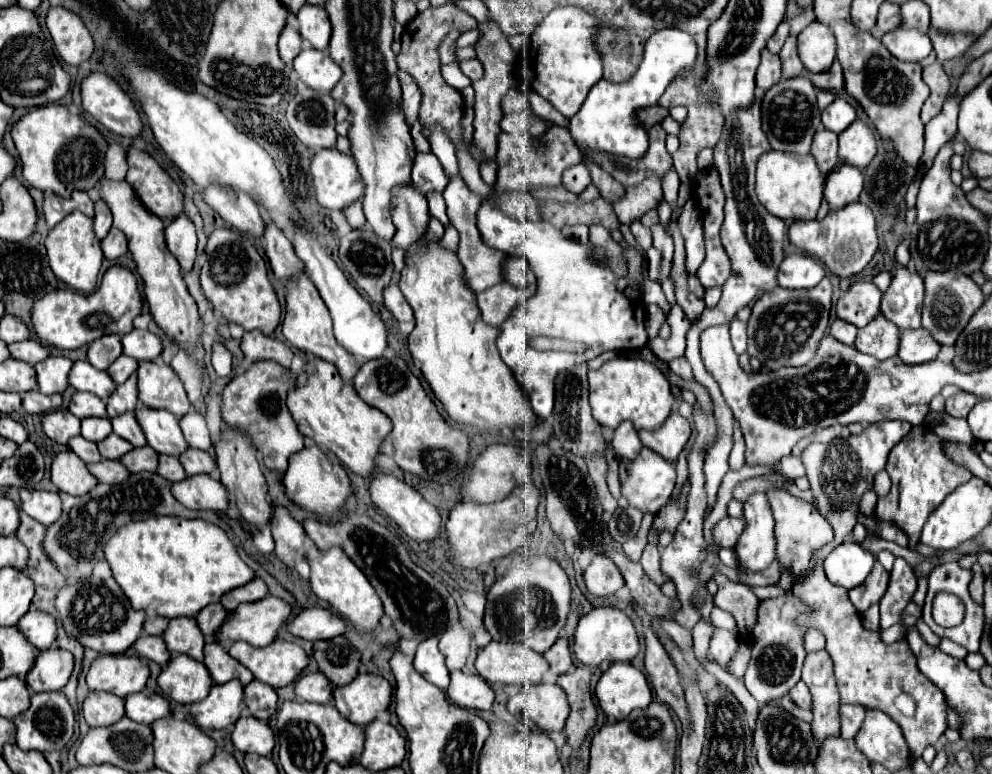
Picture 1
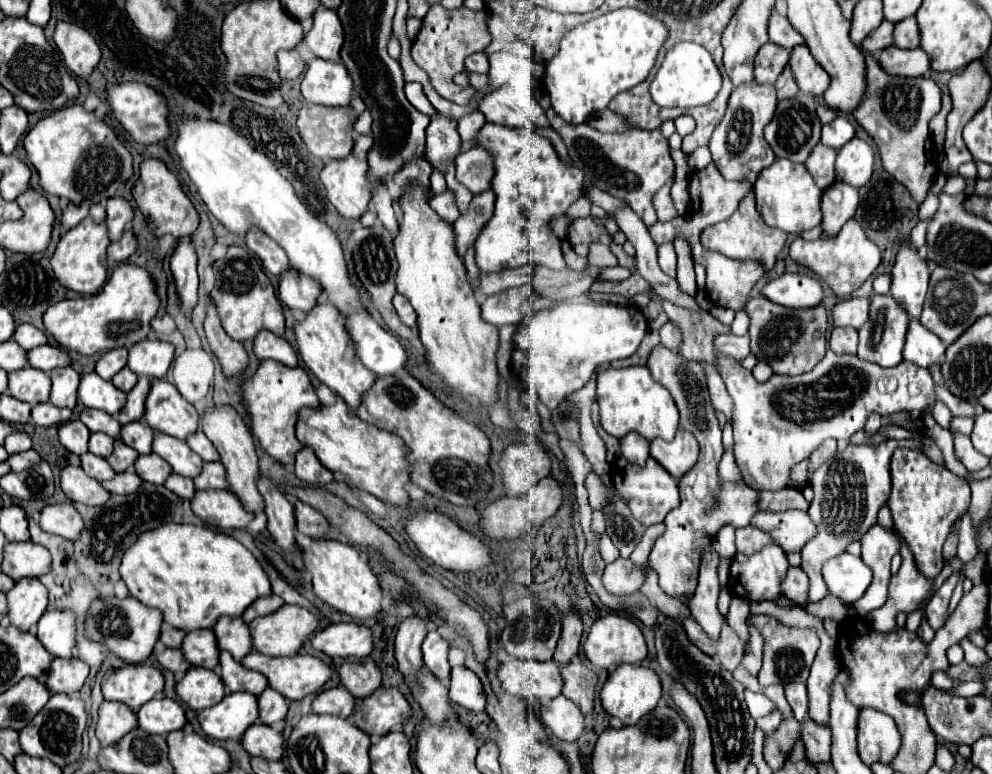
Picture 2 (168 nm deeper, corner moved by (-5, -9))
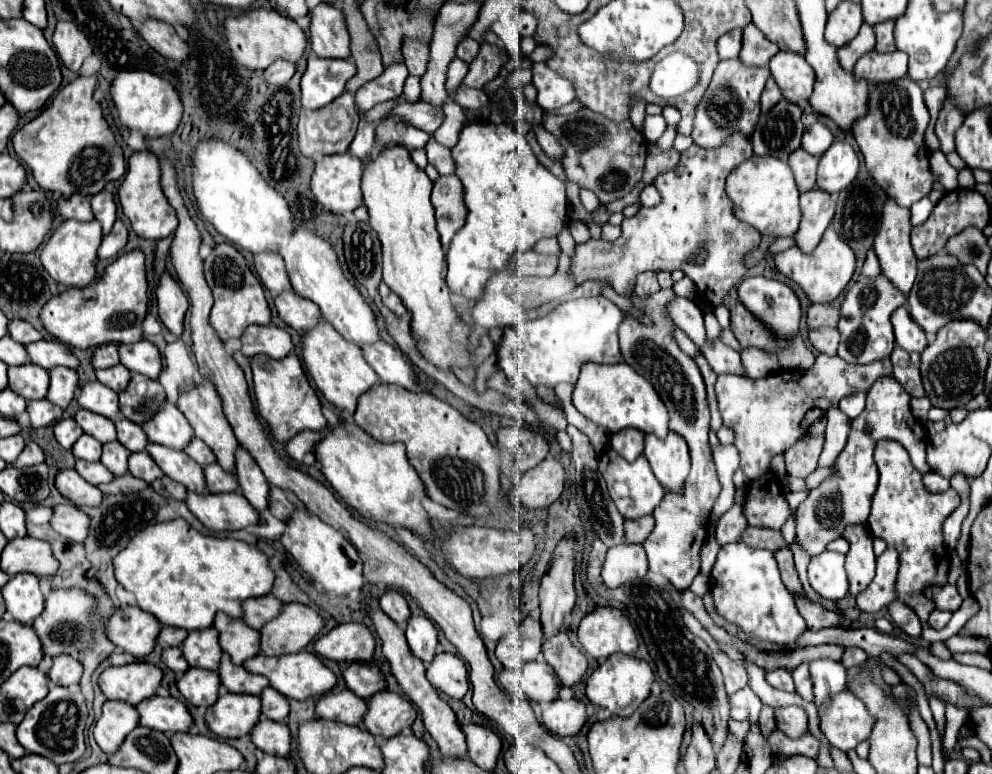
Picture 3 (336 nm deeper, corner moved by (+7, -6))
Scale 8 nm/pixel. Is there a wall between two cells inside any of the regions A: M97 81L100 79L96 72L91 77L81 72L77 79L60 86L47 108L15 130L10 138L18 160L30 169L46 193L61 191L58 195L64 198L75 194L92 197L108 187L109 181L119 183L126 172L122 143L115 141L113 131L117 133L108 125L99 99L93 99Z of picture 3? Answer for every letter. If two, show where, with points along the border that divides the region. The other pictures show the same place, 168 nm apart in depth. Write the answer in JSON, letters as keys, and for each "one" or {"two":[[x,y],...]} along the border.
{"A":"one"}

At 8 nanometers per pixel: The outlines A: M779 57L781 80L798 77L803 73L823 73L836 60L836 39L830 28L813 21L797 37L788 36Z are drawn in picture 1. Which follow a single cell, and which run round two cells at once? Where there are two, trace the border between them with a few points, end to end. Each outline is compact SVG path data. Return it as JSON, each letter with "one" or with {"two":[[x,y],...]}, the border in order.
{"A":{"two":[[797,37],[796,51],[806,72]]}}

